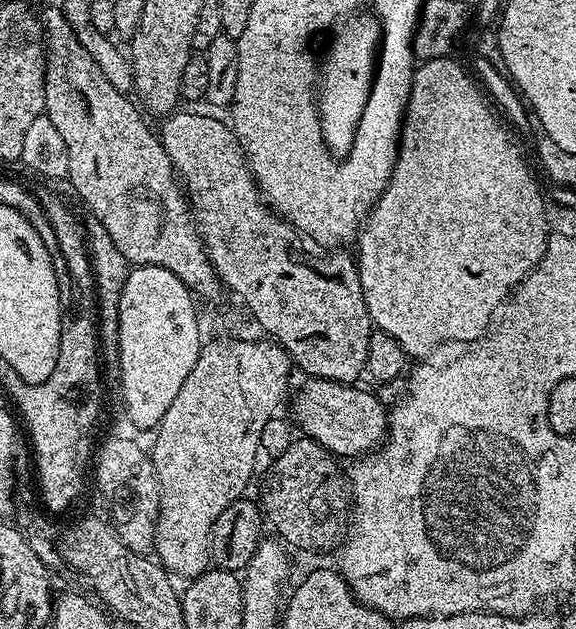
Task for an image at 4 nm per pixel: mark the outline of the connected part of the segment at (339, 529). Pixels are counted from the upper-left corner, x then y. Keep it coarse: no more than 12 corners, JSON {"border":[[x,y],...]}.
{"border":[[305,435],[275,459],[265,516],[302,549],[344,537],[344,469]]}

